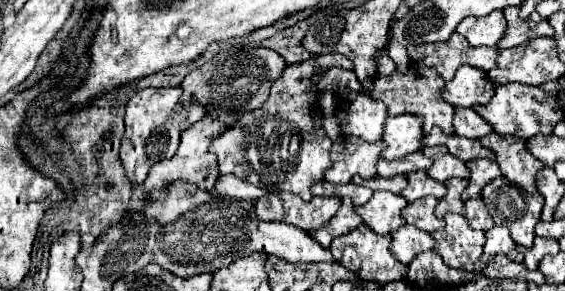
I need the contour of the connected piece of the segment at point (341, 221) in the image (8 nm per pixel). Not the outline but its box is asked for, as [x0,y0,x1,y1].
[310,198,364,248]

